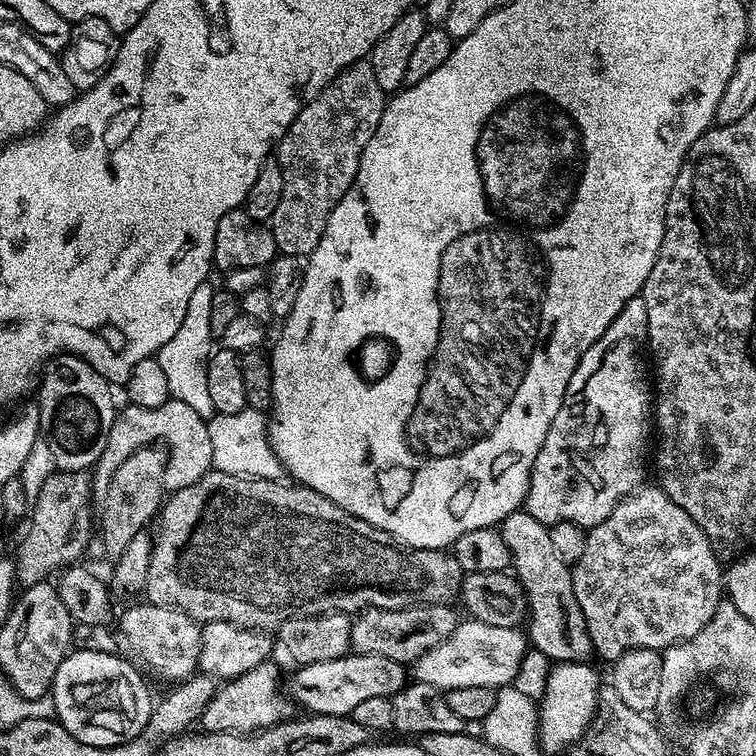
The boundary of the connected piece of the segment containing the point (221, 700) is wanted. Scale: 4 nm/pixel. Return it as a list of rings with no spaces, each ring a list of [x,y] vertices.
[[[272,663],[254,666],[254,670],[221,685],[204,708],[198,721],[199,727],[206,732],[236,732],[243,735],[260,732],[284,720],[293,719],[294,705],[282,687],[279,666]]]

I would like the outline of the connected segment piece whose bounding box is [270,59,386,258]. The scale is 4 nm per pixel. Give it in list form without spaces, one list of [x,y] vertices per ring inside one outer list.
[[[367,59],[357,60],[349,68],[344,68],[328,83],[294,118],[294,122],[286,130],[286,134],[278,141],[274,159],[282,170],[282,199],[278,202],[278,210],[274,210],[270,227],[274,234],[277,253],[297,258],[307,258],[318,246],[322,238],[322,230],[326,230],[326,222],[338,206],[338,202],[352,188],[354,178],[358,174],[360,156],[366,150],[370,138],[374,138],[374,130],[378,130],[380,119],[384,113],[386,94],[382,86],[378,86],[378,78],[374,78],[374,70]]]

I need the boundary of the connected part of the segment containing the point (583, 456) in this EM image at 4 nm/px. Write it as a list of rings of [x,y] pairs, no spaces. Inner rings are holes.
[[[643,295],[634,297],[610,322],[606,334],[582,354],[574,374],[570,378],[568,395],[564,397],[550,430],[546,430],[546,442],[532,467],[532,485],[524,508],[538,522],[546,525],[576,524],[582,529],[598,526],[627,496],[645,483],[644,439],[650,436],[650,368],[644,365],[640,351],[648,344],[646,302]]]

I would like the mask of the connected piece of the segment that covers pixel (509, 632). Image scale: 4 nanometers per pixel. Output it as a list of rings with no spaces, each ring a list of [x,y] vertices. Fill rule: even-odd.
[[[464,618],[457,623],[450,638],[426,650],[414,661],[410,676],[417,684],[429,684],[441,690],[458,686],[486,686],[499,690],[515,681],[529,648],[530,641],[520,628],[486,626],[486,622]]]

